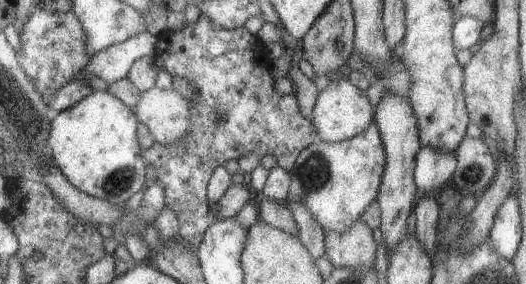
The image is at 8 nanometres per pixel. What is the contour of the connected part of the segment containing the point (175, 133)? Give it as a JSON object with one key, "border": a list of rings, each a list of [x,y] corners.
{"border":[[[155,86],[141,92],[135,113],[139,122],[150,128],[155,142],[168,146],[190,134],[190,110],[190,102],[175,89],[160,90]]]}

